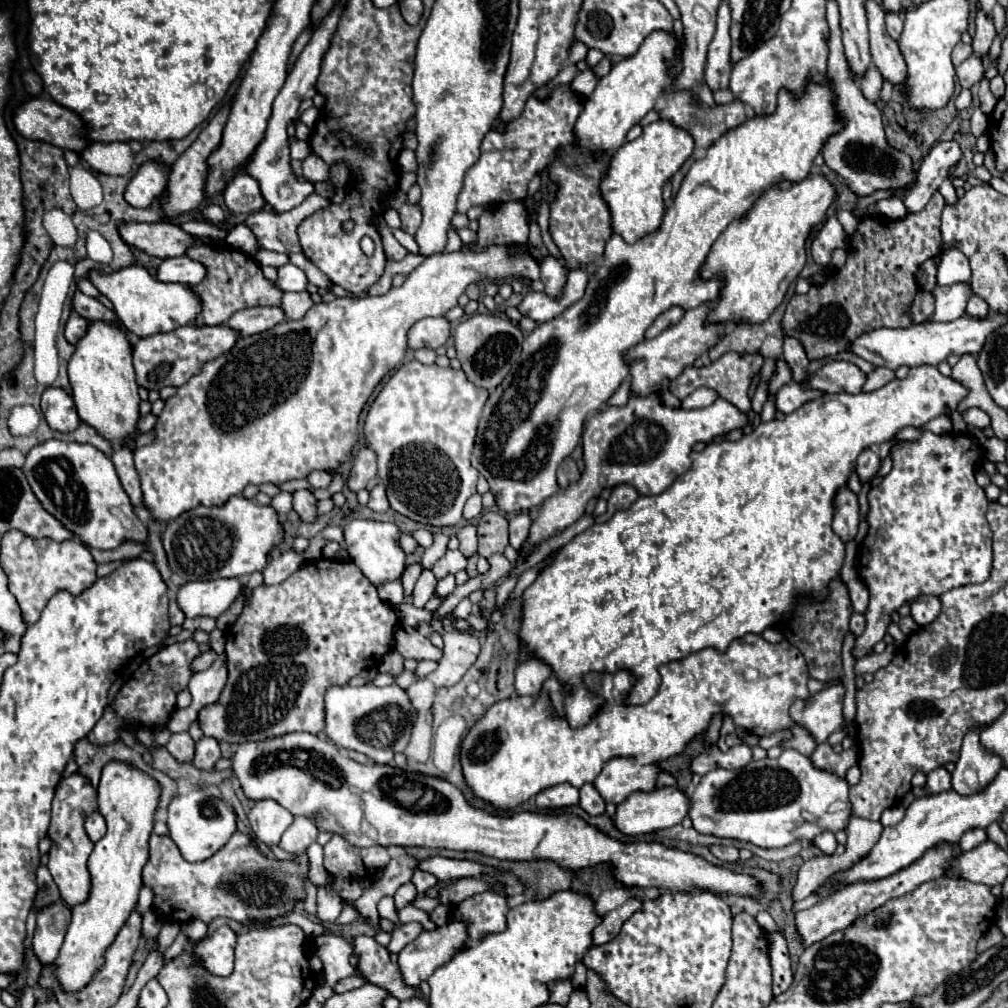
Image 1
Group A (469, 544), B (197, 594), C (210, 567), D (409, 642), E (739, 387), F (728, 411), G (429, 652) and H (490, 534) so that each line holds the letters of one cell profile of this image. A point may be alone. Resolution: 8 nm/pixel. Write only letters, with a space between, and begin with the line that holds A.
A
B
C
D G
E
F
H

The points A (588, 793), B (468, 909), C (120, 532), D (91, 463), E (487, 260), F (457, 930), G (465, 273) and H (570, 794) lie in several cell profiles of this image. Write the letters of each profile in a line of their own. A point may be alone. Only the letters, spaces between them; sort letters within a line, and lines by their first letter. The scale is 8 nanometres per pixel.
A
B
C D
E G
F
H

